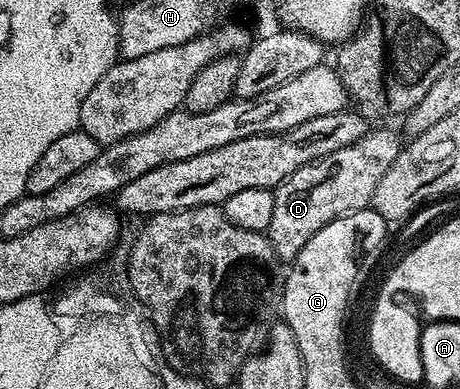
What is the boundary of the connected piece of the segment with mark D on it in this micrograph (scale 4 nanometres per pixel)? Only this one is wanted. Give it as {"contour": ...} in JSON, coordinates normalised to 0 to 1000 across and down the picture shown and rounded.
{"contour":[[[807,329],[774,368],[765,368],[757,378],[739,378],[735,388],[722,388],[696,411],[670,419],[639,442],[617,473],[596,488],[596,530],[591,532],[591,568],[583,607],[587,632],[596,638],[598,663],[613,668],[615,661],[615,674],[622,676],[637,671],[639,658],[661,635],[661,625],[670,625],[670,614],[678,614],[678,604],[687,604],[687,594],[696,594],[696,584],[722,573],[735,558],[798,535],[817,491],[817,470],[826,470],[835,440],[843,440],[843,429],[852,429],[852,419],[876,380],[878,362],[872,362],[852,334]]]}

